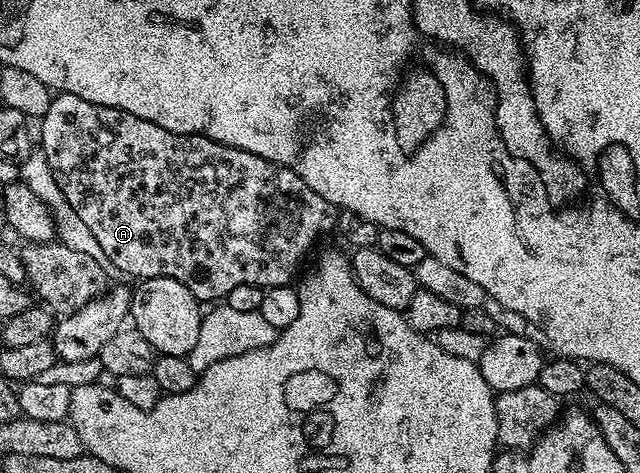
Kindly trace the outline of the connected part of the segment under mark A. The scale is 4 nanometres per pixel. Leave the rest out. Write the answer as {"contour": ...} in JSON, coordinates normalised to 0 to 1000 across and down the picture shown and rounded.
{"contour":[[[88,199],[80,211],[77,230],[58,268],[58,302],[64,323],[73,334],[77,357],[114,450],[133,467],[133,478],[145,501],[152,501],[158,526],[164,533],[169,558],[181,564],[192,581],[206,581],[211,594],[244,590],[245,586],[270,586],[270,594],[283,594],[295,619],[302,619],[313,636],[347,634],[358,611],[370,611],[370,603],[402,603],[413,611],[420,607],[447,607],[456,596],[461,571],[473,556],[473,545],[486,531],[486,520],[509,488],[522,490],[527,480],[525,431],[508,425],[502,408],[489,408],[477,383],[458,357],[433,349],[402,323],[389,323],[383,315],[359,311],[350,302],[333,298],[319,285],[284,285],[264,281],[264,273],[252,273],[252,264],[239,264],[239,256],[225,256],[222,247],[208,247],[208,239],[195,239],[170,222],[145,222],[145,214],[131,214],[119,201]]]}

